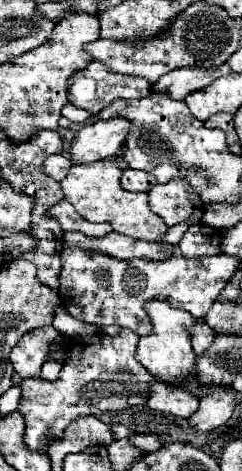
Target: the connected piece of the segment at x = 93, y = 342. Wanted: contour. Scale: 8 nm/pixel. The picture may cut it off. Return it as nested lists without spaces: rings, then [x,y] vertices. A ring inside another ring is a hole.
[[[122,328],[116,336],[90,336],[88,342],[82,342],[72,352],[72,362],[66,362],[58,374],[58,380],[48,382],[44,378],[22,380],[22,398],[18,410],[24,412],[26,422],[26,446],[30,450],[46,450],[50,442],[64,436],[64,428],[78,414],[92,414],[106,410],[124,410],[132,406],[132,396],[146,398],[150,394],[148,384],[154,376],[136,360],[138,336]]]

